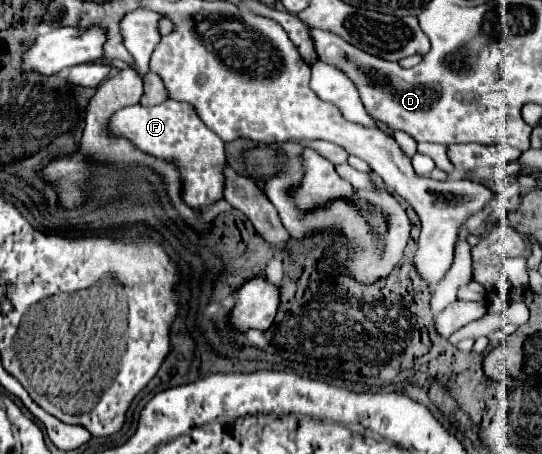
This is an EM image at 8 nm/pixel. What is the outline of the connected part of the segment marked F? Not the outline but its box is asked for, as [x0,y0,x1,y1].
[111,100,227,208]

